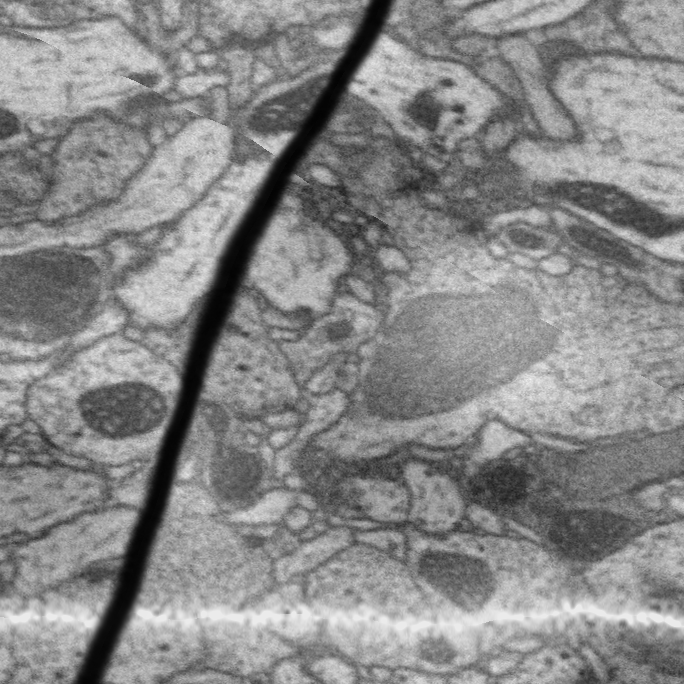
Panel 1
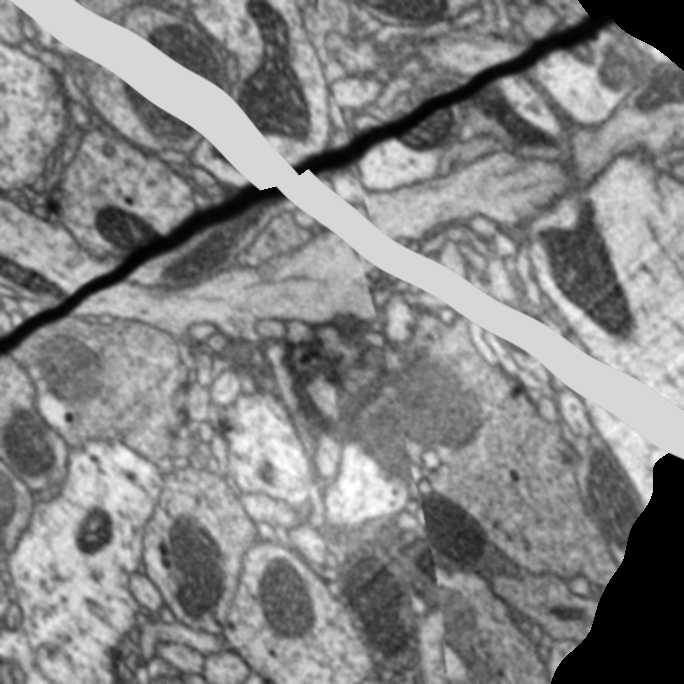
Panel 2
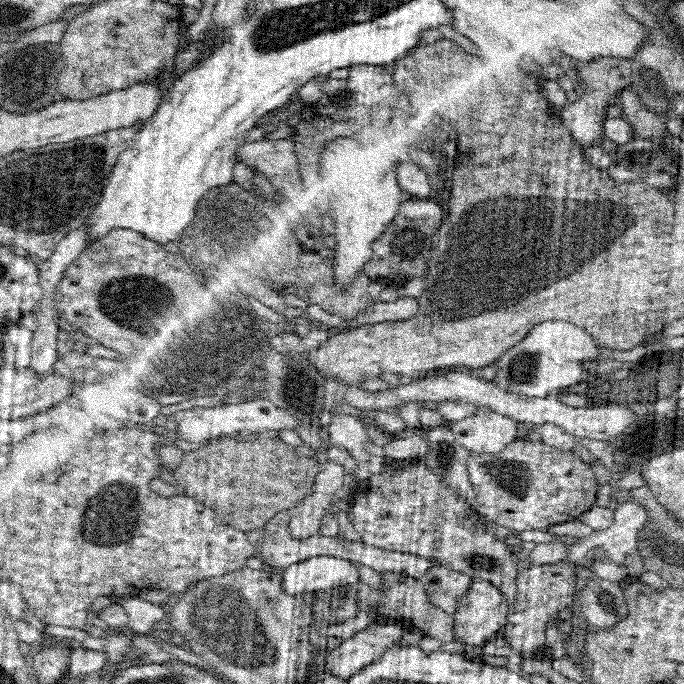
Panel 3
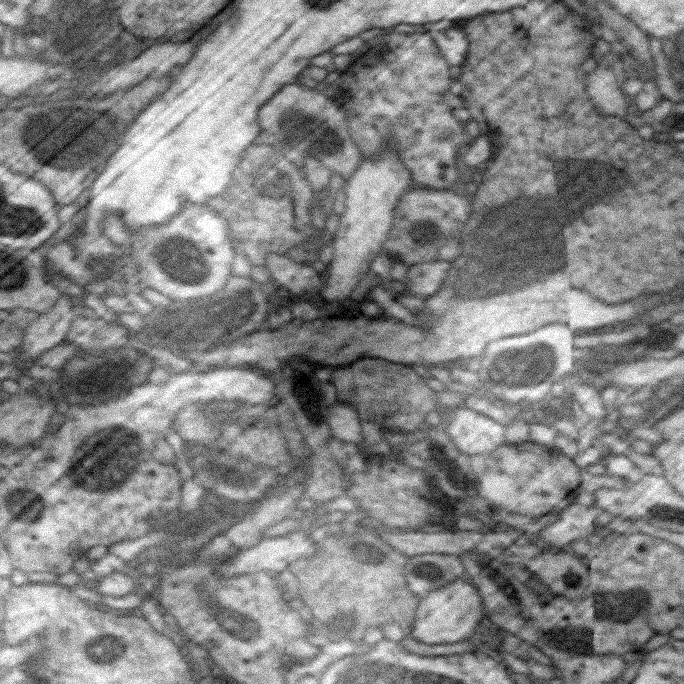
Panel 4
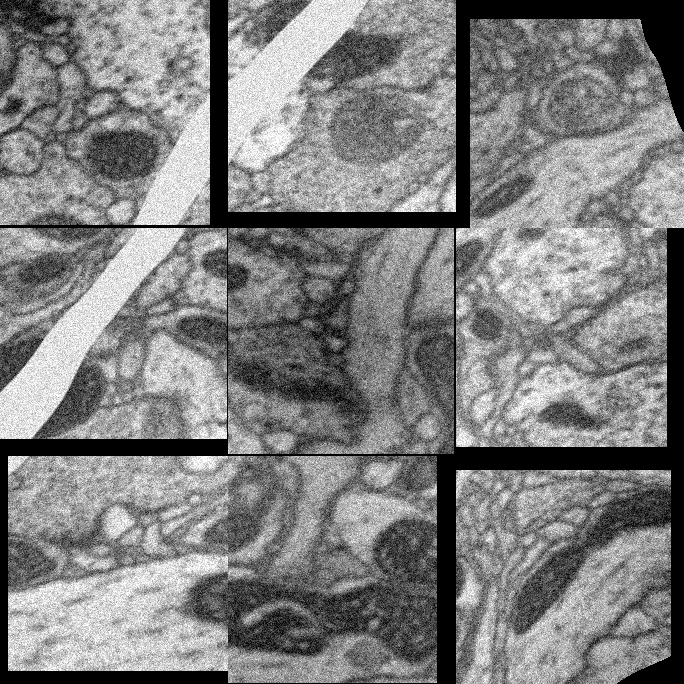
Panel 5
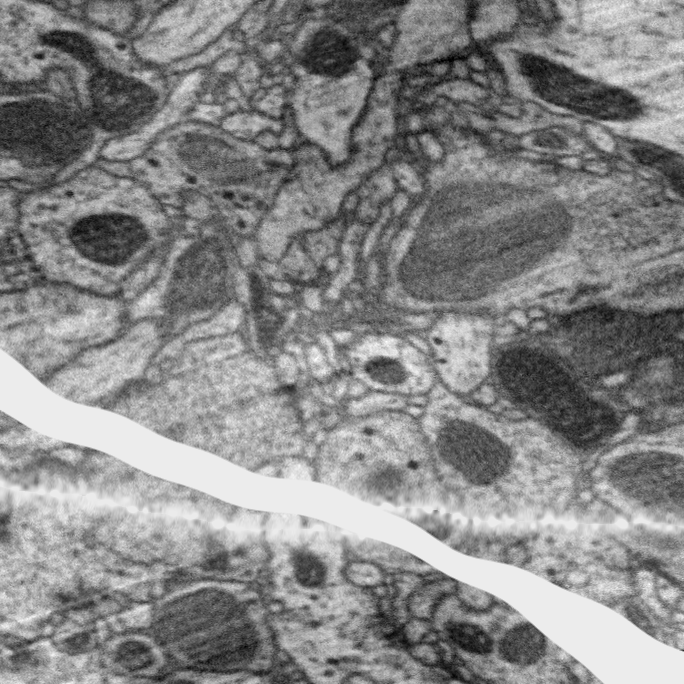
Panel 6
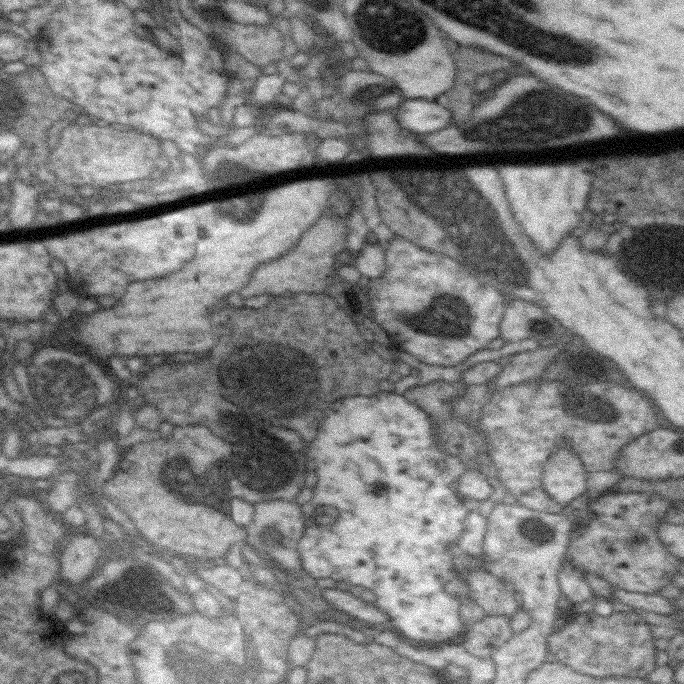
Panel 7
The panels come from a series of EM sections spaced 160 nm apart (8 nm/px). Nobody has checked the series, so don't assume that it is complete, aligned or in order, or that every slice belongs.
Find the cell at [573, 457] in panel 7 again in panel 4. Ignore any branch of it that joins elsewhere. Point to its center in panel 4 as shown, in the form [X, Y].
[453, 614]

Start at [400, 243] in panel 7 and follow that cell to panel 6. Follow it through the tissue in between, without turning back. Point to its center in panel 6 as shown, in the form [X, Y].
[386, 362]

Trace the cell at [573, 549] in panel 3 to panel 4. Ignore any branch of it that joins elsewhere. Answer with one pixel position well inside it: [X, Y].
[644, 497]

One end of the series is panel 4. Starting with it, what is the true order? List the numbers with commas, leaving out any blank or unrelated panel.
4, 3, 1, 6, 2, 5, 7

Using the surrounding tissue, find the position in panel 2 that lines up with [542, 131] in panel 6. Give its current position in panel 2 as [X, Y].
[551, 319]

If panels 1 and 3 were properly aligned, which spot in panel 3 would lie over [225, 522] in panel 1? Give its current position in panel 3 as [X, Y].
[290, 419]

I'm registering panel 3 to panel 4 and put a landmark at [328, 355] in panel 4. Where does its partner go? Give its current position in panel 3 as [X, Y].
[320, 383]

